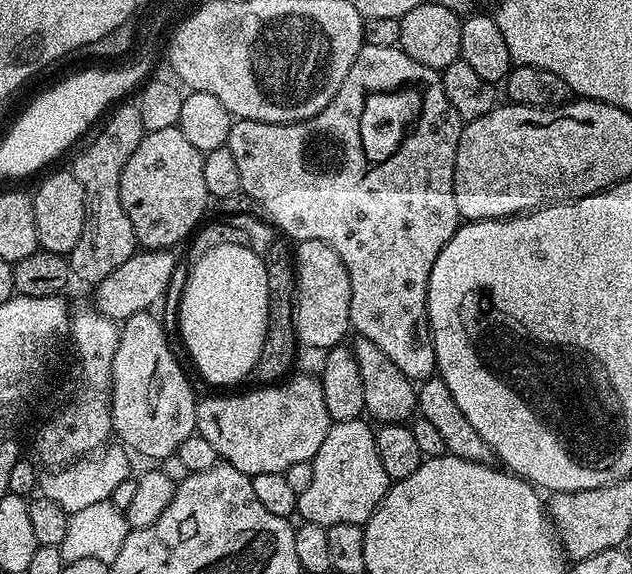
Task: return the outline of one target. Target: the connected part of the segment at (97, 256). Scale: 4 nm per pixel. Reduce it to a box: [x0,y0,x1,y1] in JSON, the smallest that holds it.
[67,104,147,284]

